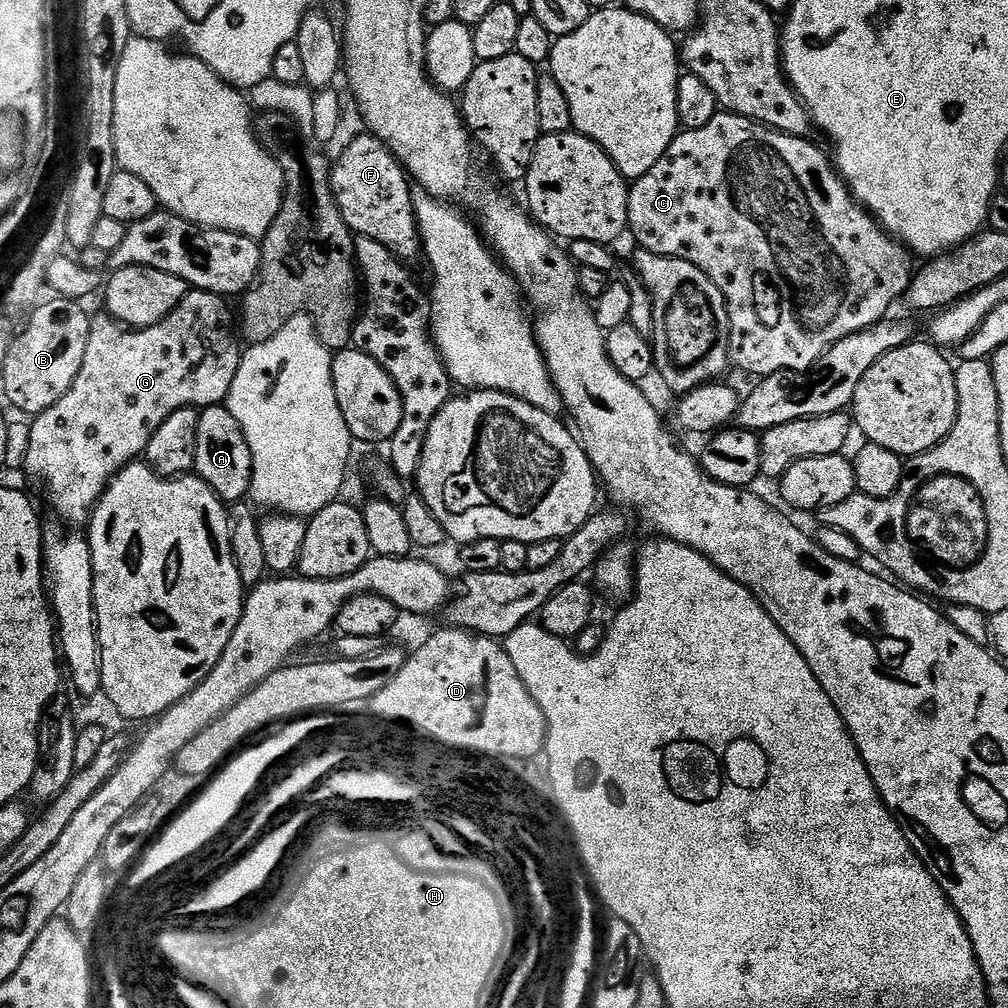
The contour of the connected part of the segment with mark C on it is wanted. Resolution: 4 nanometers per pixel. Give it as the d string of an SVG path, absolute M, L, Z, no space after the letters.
M723 110L717 111L716 116L710 121L706 122L706 126L701 128L690 128L681 131L679 134L672 139L672 144L666 150L666 154L662 158L658 158L658 162L654 162L654 166L650 166L650 170L645 176L639 176L637 180L628 189L628 227L627 231L632 232L634 239L640 243L639 247L646 252L653 252L659 256L669 256L675 260L685 260L690 262L694 266L698 266L698 270L702 270L710 277L713 282L716 283L722 290L724 300L728 304L728 317L732 323L732 347L735 349L731 353L730 360L733 365L736 364L744 372L749 372L750 375L756 376L755 378L763 378L774 374L775 372L805 372L807 368L814 367L819 360L826 354L826 350L830 350L840 340L846 338L850 334L858 334L862 330L866 330L870 326L880 323L881 320L885 319L889 315L888 308L884 304L859 304L860 296L864 300L896 300L905 295L908 291L908 285L912 282L914 275L914 267L912 268L912 260L914 261L913 253L909 252L903 244L894 236L888 235L883 228L880 227L875 216L851 194L843 194L840 196L840 191L843 193L846 188L846 181L839 172L836 171L836 166L831 155L828 156L819 148L816 144L811 144L811 139L803 136L787 136L784 132L776 132L773 128L767 128L765 124L759 124L757 120L751 120L745 116L739 116L733 112L726 112Z

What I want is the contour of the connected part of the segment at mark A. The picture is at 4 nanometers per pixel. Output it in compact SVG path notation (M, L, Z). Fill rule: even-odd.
M226 406L205 408L198 422L195 475L206 481L225 502L243 501L252 490L252 455L240 423Z

